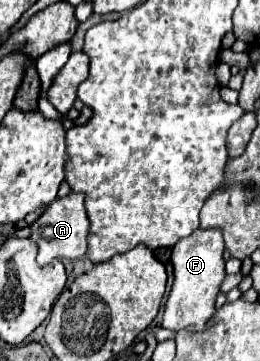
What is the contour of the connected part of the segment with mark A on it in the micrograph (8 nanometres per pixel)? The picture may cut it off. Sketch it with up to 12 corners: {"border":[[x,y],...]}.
{"border":[[84,194],[48,204],[30,226],[38,264],[80,260],[90,220]]}

